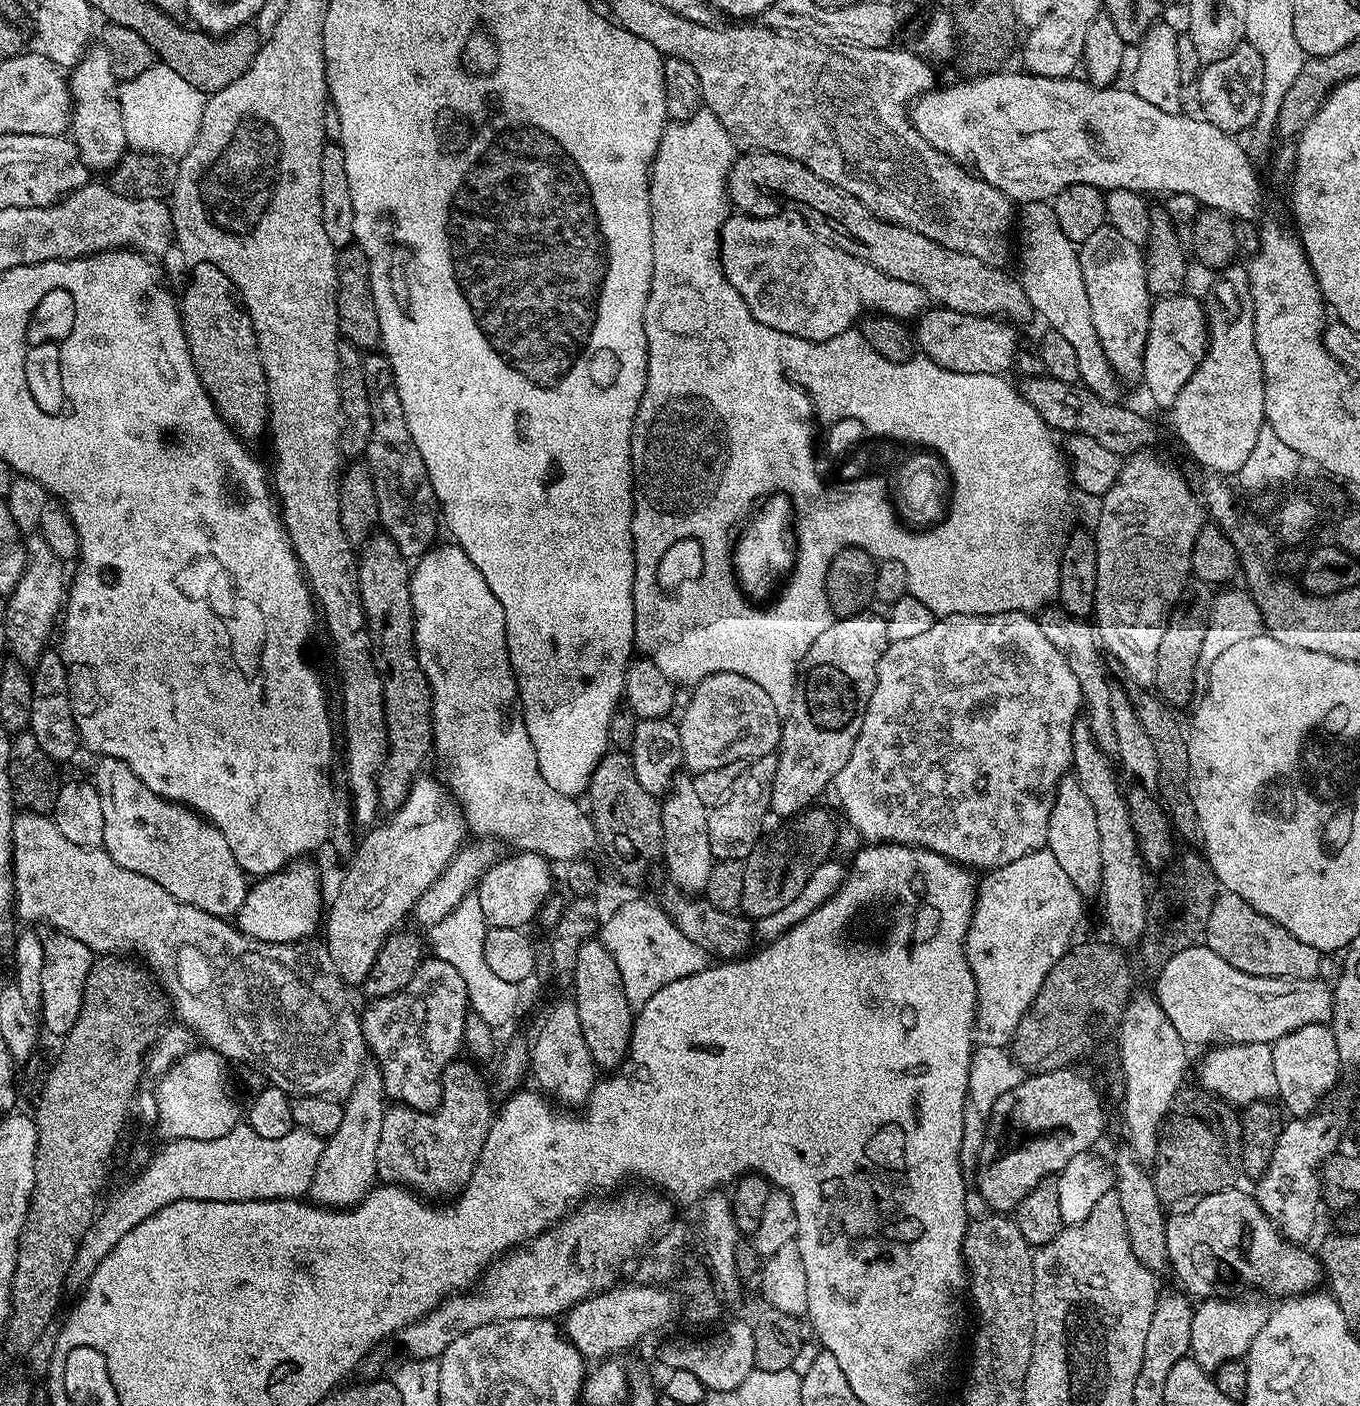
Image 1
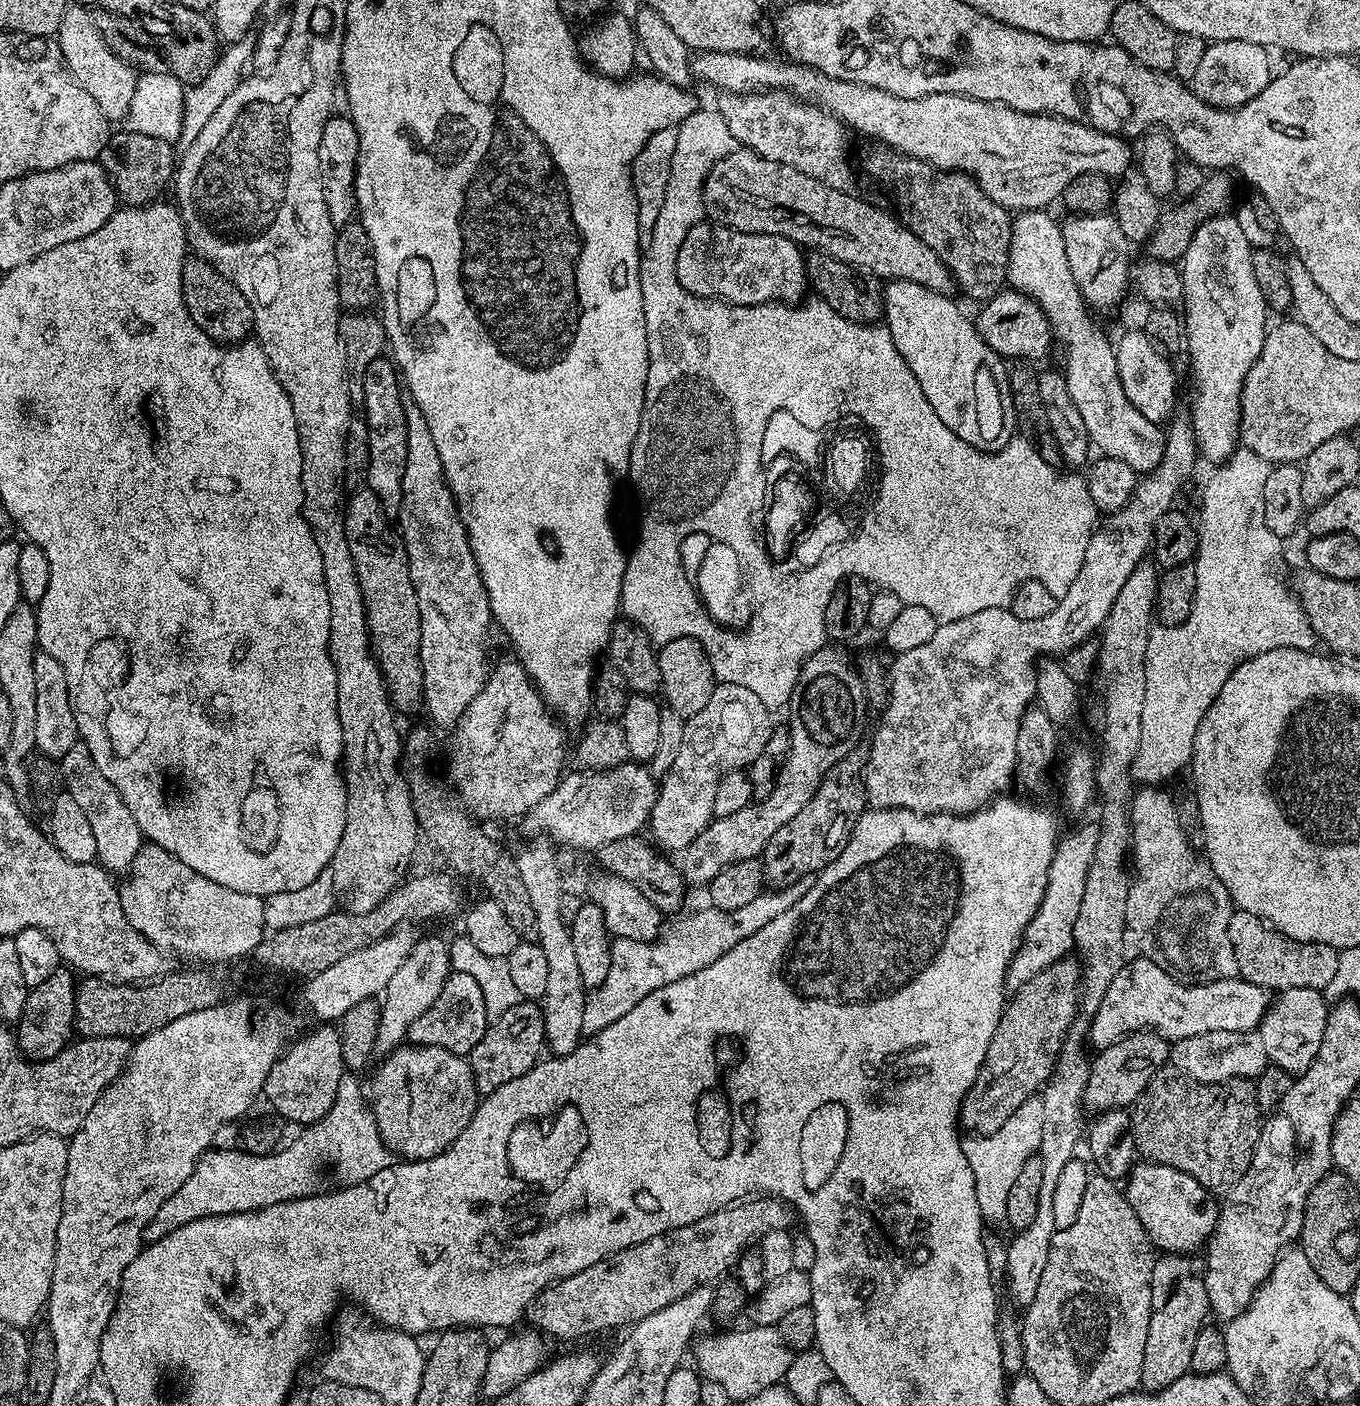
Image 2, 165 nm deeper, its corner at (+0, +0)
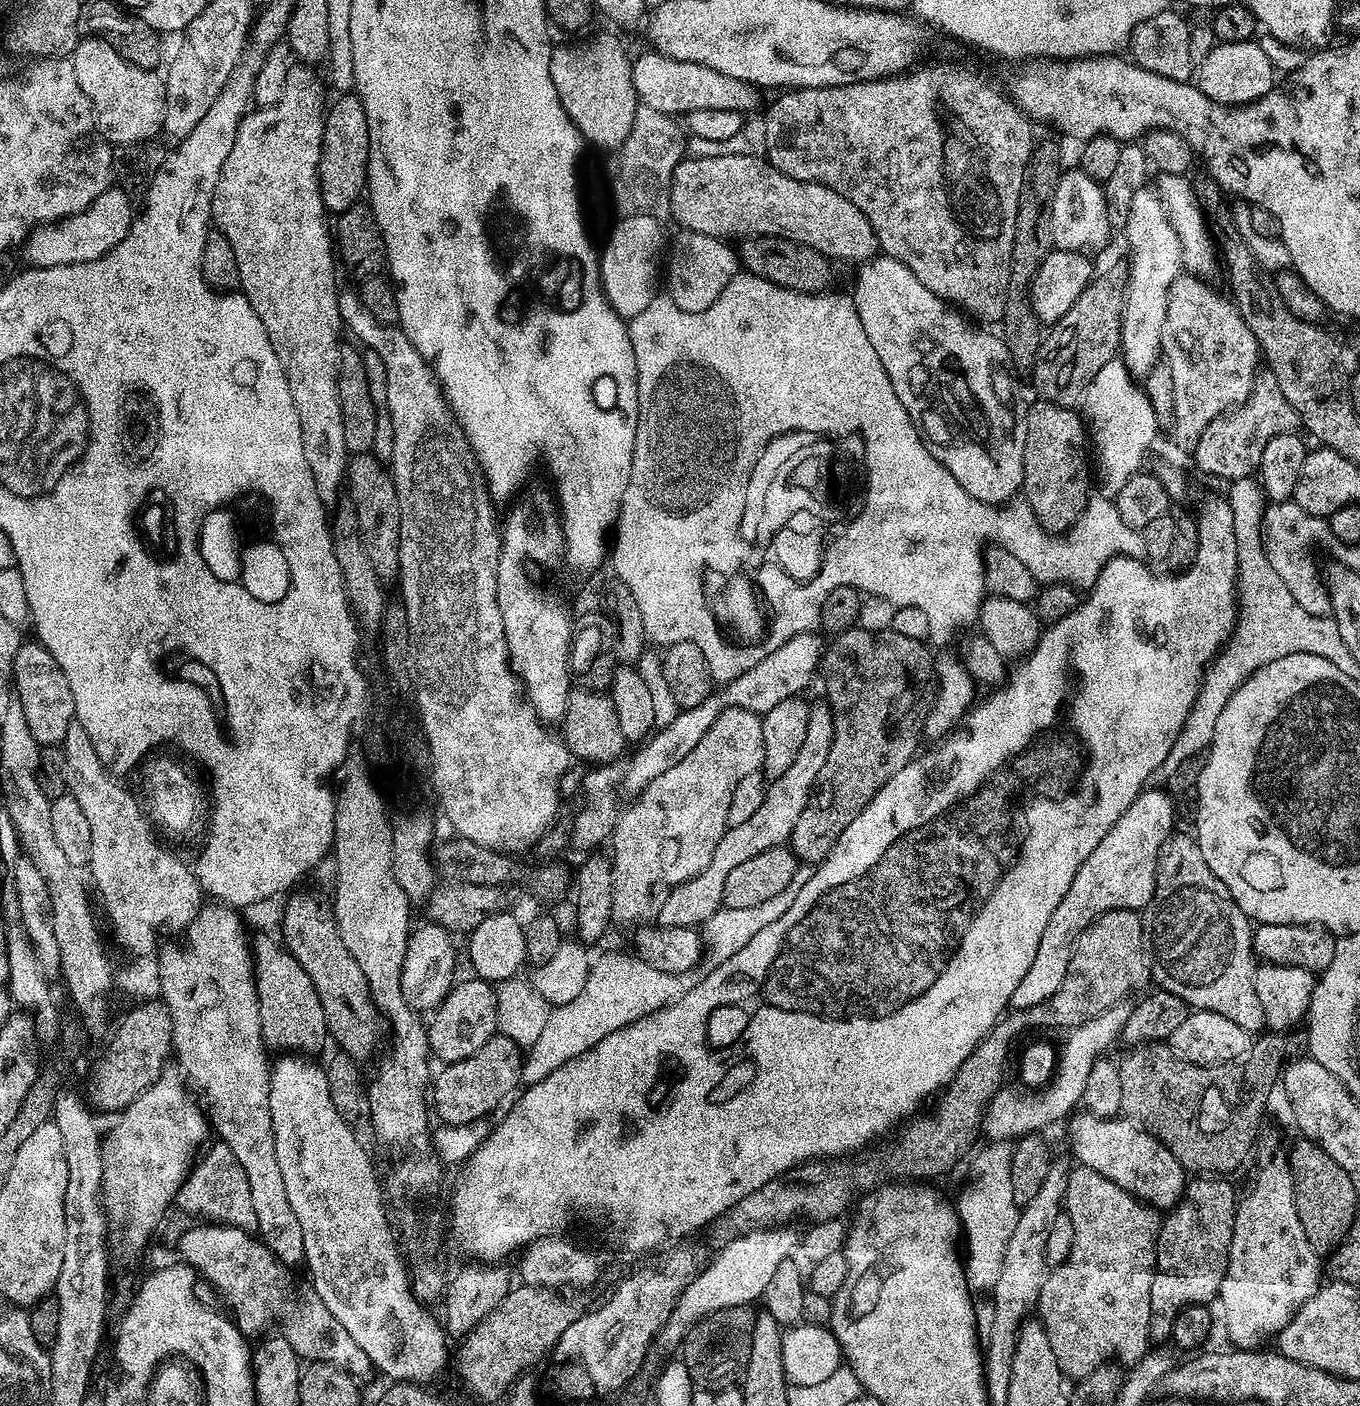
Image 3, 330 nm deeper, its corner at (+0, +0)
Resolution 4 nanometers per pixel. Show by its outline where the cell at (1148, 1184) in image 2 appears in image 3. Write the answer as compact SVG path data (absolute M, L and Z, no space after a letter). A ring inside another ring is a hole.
M1080 1110L1067 1121L1066 1127L1077 1165L1102 1174L1102 1178L1110 1178L1114 1186L1122 1186L1122 1190L1126 1190L1144 1204L1151 1204L1157 1210L1171 1210L1180 1200L1186 1183L1185 1168L1178 1162L1178 1158L1174 1158L1174 1154L1170 1154L1170 1150L1166 1150L1162 1141L1151 1136L1139 1124L1127 1118L1102 1118L1087 1110Z

